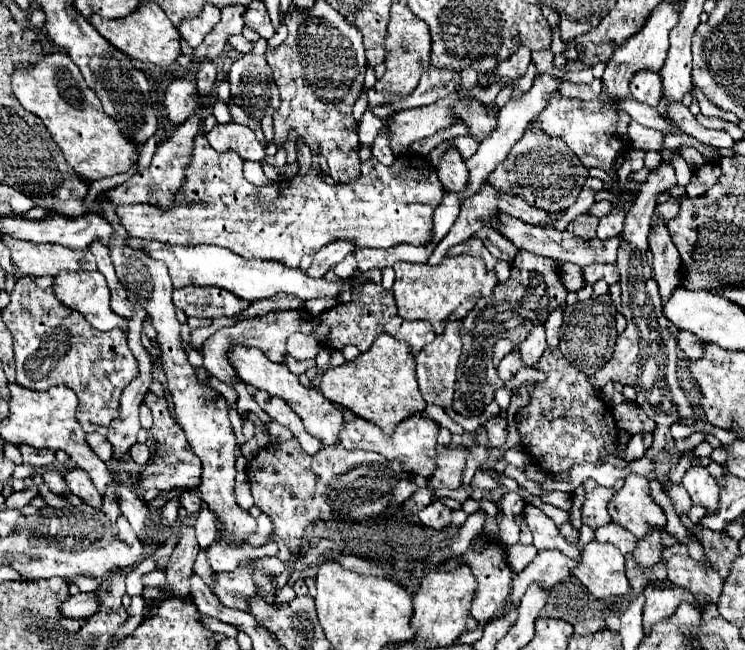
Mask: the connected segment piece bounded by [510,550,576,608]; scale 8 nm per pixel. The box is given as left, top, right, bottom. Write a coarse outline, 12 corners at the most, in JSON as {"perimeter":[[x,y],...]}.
{"perimeter":[[558,550],[538,556],[512,580],[510,604],[516,608],[536,582],[550,590],[576,568]]}

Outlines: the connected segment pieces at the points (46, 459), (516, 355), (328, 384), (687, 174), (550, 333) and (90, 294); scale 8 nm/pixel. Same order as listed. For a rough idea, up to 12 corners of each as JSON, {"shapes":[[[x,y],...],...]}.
{"shapes":[[[20,446],[24,462],[48,466],[54,462],[52,450]],[[518,346],[498,364],[498,376],[508,382],[520,370]],[[380,334],[320,392],[392,434],[426,408],[408,344]],[[684,158],[676,160],[678,186],[686,186],[692,178],[690,166]],[[562,308],[548,316],[546,342],[548,348],[558,346]],[[60,272],[52,282],[60,304],[96,330],[128,330],[110,308],[100,272]]]}

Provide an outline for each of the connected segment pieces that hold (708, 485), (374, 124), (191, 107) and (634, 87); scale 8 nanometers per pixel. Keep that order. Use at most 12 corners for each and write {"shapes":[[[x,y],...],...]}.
{"shapes":[[[704,466],[682,478],[692,504],[718,512],[718,484]],[[364,112],[358,124],[358,138],[362,146],[372,146],[384,120]],[[172,80],[166,96],[166,120],[180,126],[196,110],[196,86]],[[638,72],[630,82],[632,98],[658,106],[662,80],[656,72]]]}

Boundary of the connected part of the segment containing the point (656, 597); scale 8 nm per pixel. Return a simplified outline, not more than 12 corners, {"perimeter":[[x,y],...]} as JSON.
{"perimeter":[[644,588],[644,632],[670,618],[682,602],[696,604],[686,588]]}

